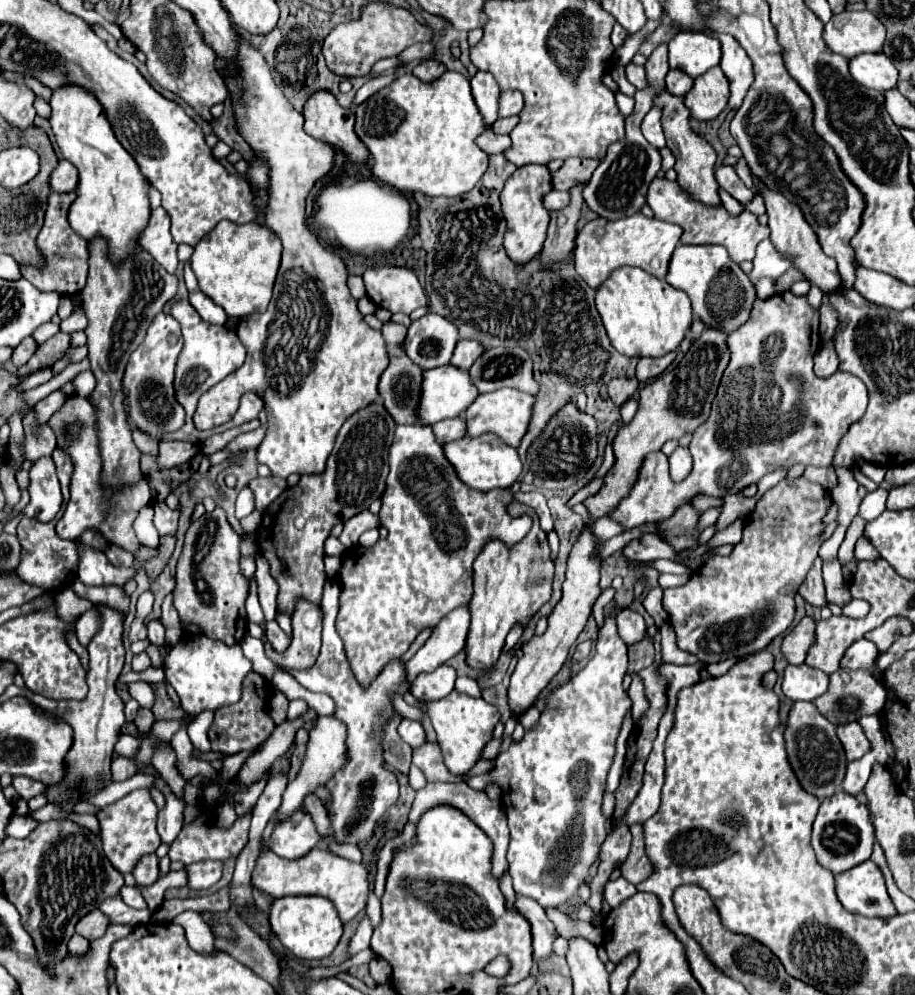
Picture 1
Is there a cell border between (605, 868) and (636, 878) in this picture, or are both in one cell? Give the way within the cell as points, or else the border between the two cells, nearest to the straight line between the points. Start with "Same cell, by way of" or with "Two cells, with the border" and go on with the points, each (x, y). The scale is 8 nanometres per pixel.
Two cells, with the border (618, 867), (618, 865), (620, 865), (621, 862), (625, 862), (628, 853), (630, 853), (633, 837), (631, 831), (629, 830), (629, 826)

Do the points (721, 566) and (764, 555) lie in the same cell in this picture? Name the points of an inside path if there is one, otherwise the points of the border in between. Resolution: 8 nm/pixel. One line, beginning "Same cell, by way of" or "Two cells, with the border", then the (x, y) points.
Same cell, by way of (740, 577)

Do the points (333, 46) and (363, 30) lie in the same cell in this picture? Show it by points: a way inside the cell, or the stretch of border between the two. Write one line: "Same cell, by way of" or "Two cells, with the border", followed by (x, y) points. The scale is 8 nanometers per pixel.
Same cell, by way of (348, 41)

